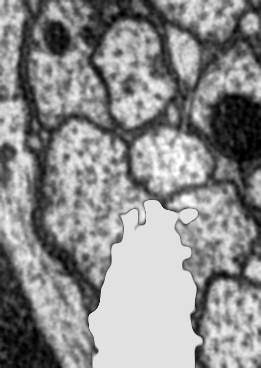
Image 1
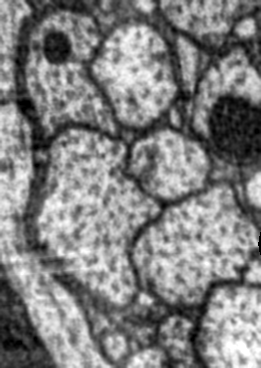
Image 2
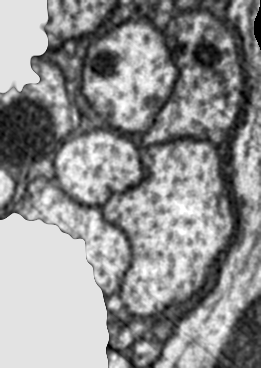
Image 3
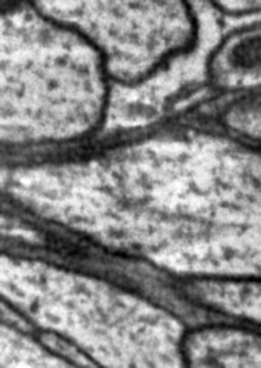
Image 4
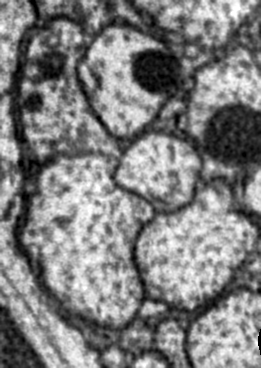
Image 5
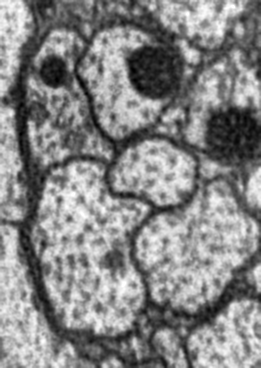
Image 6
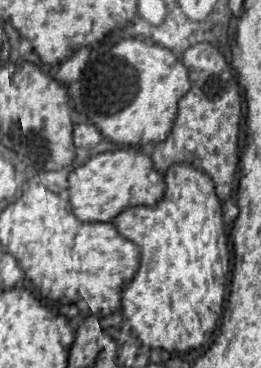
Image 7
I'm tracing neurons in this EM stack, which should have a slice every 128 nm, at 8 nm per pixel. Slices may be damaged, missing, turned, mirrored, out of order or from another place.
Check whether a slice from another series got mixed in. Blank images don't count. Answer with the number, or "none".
4

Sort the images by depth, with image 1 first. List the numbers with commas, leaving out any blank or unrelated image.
1, 2, 3, 5, 6, 7

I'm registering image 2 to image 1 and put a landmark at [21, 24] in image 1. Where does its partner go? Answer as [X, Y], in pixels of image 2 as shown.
[21, 23]

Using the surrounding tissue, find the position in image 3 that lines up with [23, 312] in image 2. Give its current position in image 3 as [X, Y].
[235, 312]

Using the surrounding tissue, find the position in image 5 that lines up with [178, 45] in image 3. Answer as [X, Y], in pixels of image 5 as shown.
[80, 46]

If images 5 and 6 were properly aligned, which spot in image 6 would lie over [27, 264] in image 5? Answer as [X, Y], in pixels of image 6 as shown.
[30, 261]

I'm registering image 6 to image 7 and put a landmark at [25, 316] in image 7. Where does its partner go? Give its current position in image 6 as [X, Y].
[227, 324]

